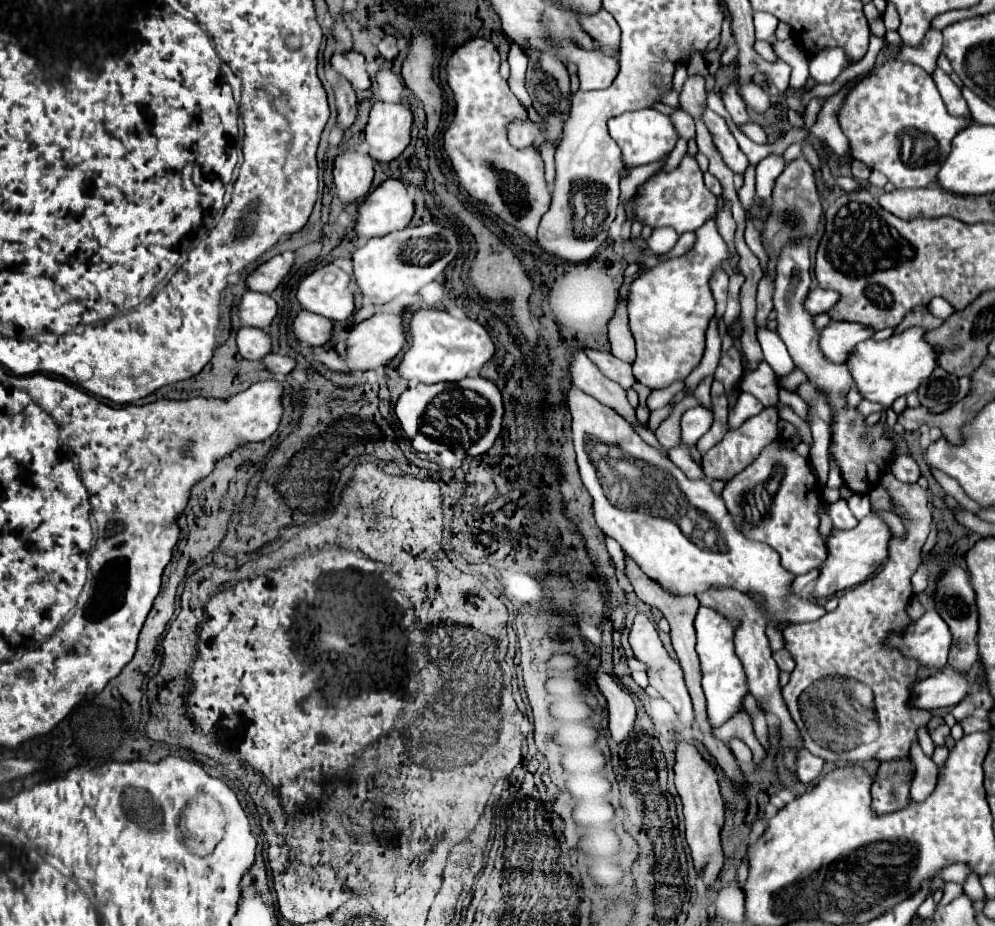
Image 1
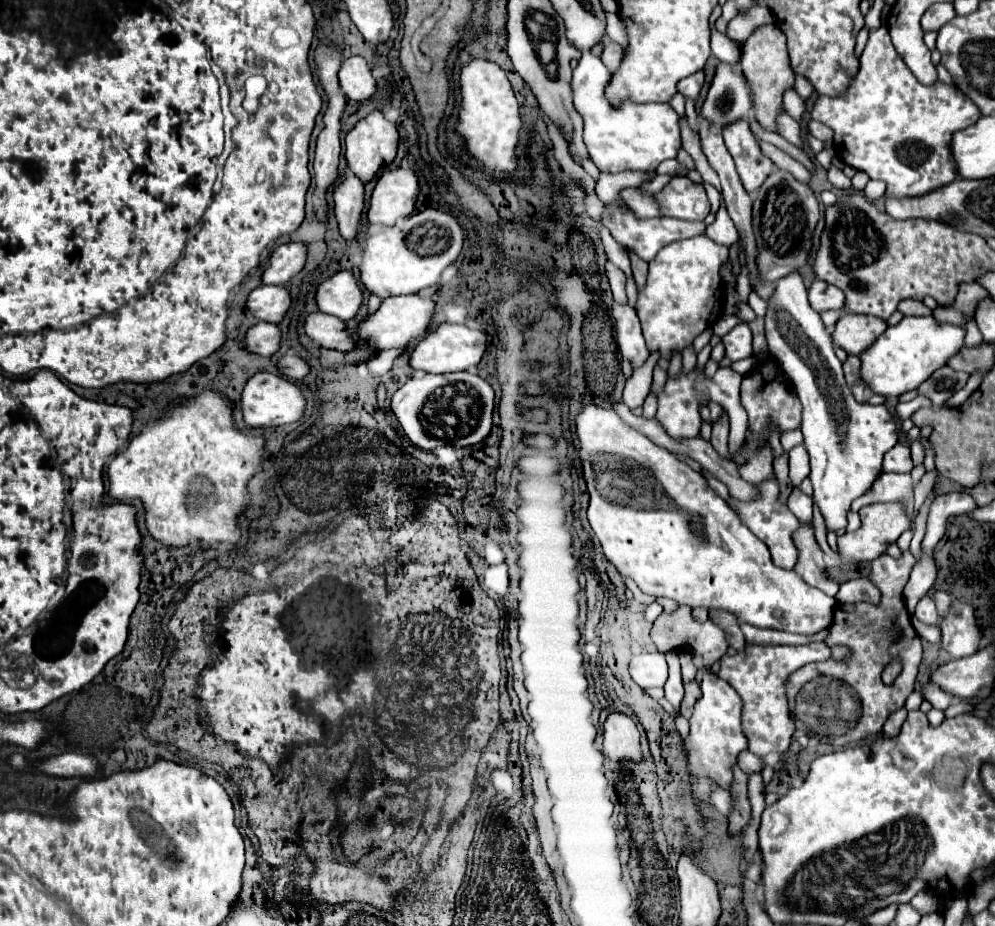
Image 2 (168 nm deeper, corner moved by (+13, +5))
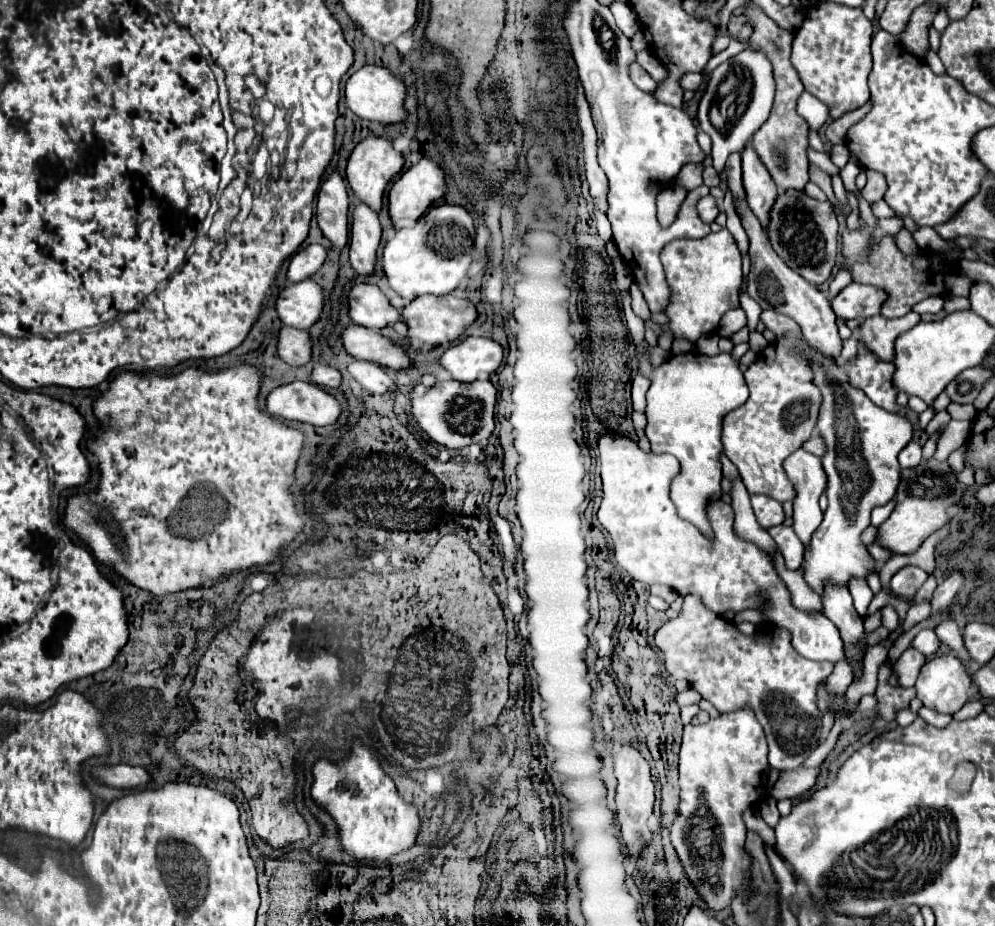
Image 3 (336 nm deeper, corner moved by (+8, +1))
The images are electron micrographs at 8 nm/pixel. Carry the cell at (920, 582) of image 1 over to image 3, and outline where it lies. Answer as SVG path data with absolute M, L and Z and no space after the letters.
M964 444L962 447L957 449L956 451L952 452L950 456L948 457L948 463L950 464L950 467L952 468L952 471L954 473L962 472L965 468L965 451L967 449L966 444Z

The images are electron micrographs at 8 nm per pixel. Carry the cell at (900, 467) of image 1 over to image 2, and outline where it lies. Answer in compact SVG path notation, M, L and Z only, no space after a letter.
M897 444L885 454L883 472L905 474L905 472L911 472L911 468L913 468L913 464L911 464L911 456L909 456L909 446Z

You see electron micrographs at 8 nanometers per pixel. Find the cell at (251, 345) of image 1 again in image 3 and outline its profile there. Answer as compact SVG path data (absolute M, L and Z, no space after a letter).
M282 326L278 336L278 354L290 366L304 366L312 358L312 338L306 330Z

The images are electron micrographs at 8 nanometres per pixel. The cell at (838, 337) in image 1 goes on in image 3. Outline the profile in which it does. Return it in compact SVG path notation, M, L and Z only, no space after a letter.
M910 312L902 318L894 318L888 320L884 316L872 316L866 318L862 322L862 326L858 328L858 340L872 350L880 360L890 362L894 360L894 342L900 334L908 332L910 328L914 328L920 322L920 314Z

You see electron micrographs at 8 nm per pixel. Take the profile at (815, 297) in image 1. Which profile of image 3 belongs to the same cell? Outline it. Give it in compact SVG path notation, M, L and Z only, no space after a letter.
M848 284L832 302L832 310L840 318L870 318L878 316L882 304L888 300L888 294L882 288L868 284Z

